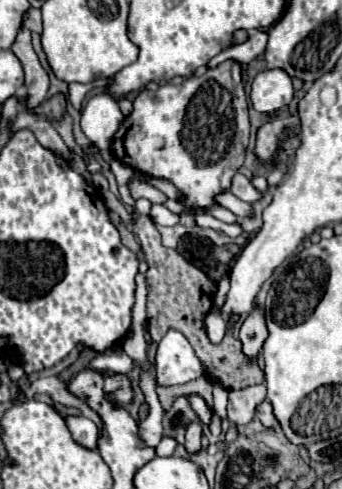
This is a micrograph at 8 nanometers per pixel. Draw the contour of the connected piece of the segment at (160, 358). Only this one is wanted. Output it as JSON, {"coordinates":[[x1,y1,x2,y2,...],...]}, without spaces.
{"coordinates":[[171,329,157,347,155,353,157,385,183,385,205,375,205,367,197,359,191,343,179,331]]}

